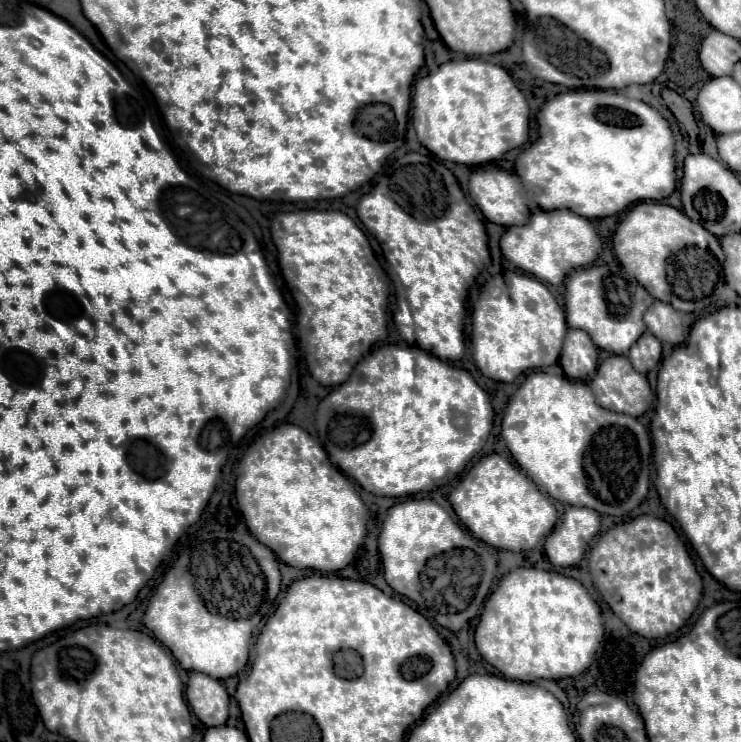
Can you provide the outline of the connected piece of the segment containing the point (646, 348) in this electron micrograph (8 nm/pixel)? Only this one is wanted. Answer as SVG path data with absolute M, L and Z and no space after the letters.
M644 333L636 345L632 345L628 359L632 361L632 367L638 373L648 373L650 369L654 369L660 363L660 355L662 355L662 345L656 337L652 337L652 333Z

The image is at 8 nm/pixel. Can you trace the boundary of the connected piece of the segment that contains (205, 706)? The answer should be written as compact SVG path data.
M190 673L186 699L194 715L206 725L224 725L228 719L228 693L224 685L204 673Z

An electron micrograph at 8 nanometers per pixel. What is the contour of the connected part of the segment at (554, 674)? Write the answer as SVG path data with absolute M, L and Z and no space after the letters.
M534 567L510 571L488 597L474 641L482 657L504 677L518 681L564 679L584 673L604 635L598 603L580 581Z

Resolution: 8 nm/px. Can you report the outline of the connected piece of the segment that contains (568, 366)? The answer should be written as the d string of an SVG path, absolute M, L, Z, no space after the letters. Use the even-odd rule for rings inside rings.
M568 329L560 353L560 365L568 379L582 381L596 373L598 347L582 329Z

